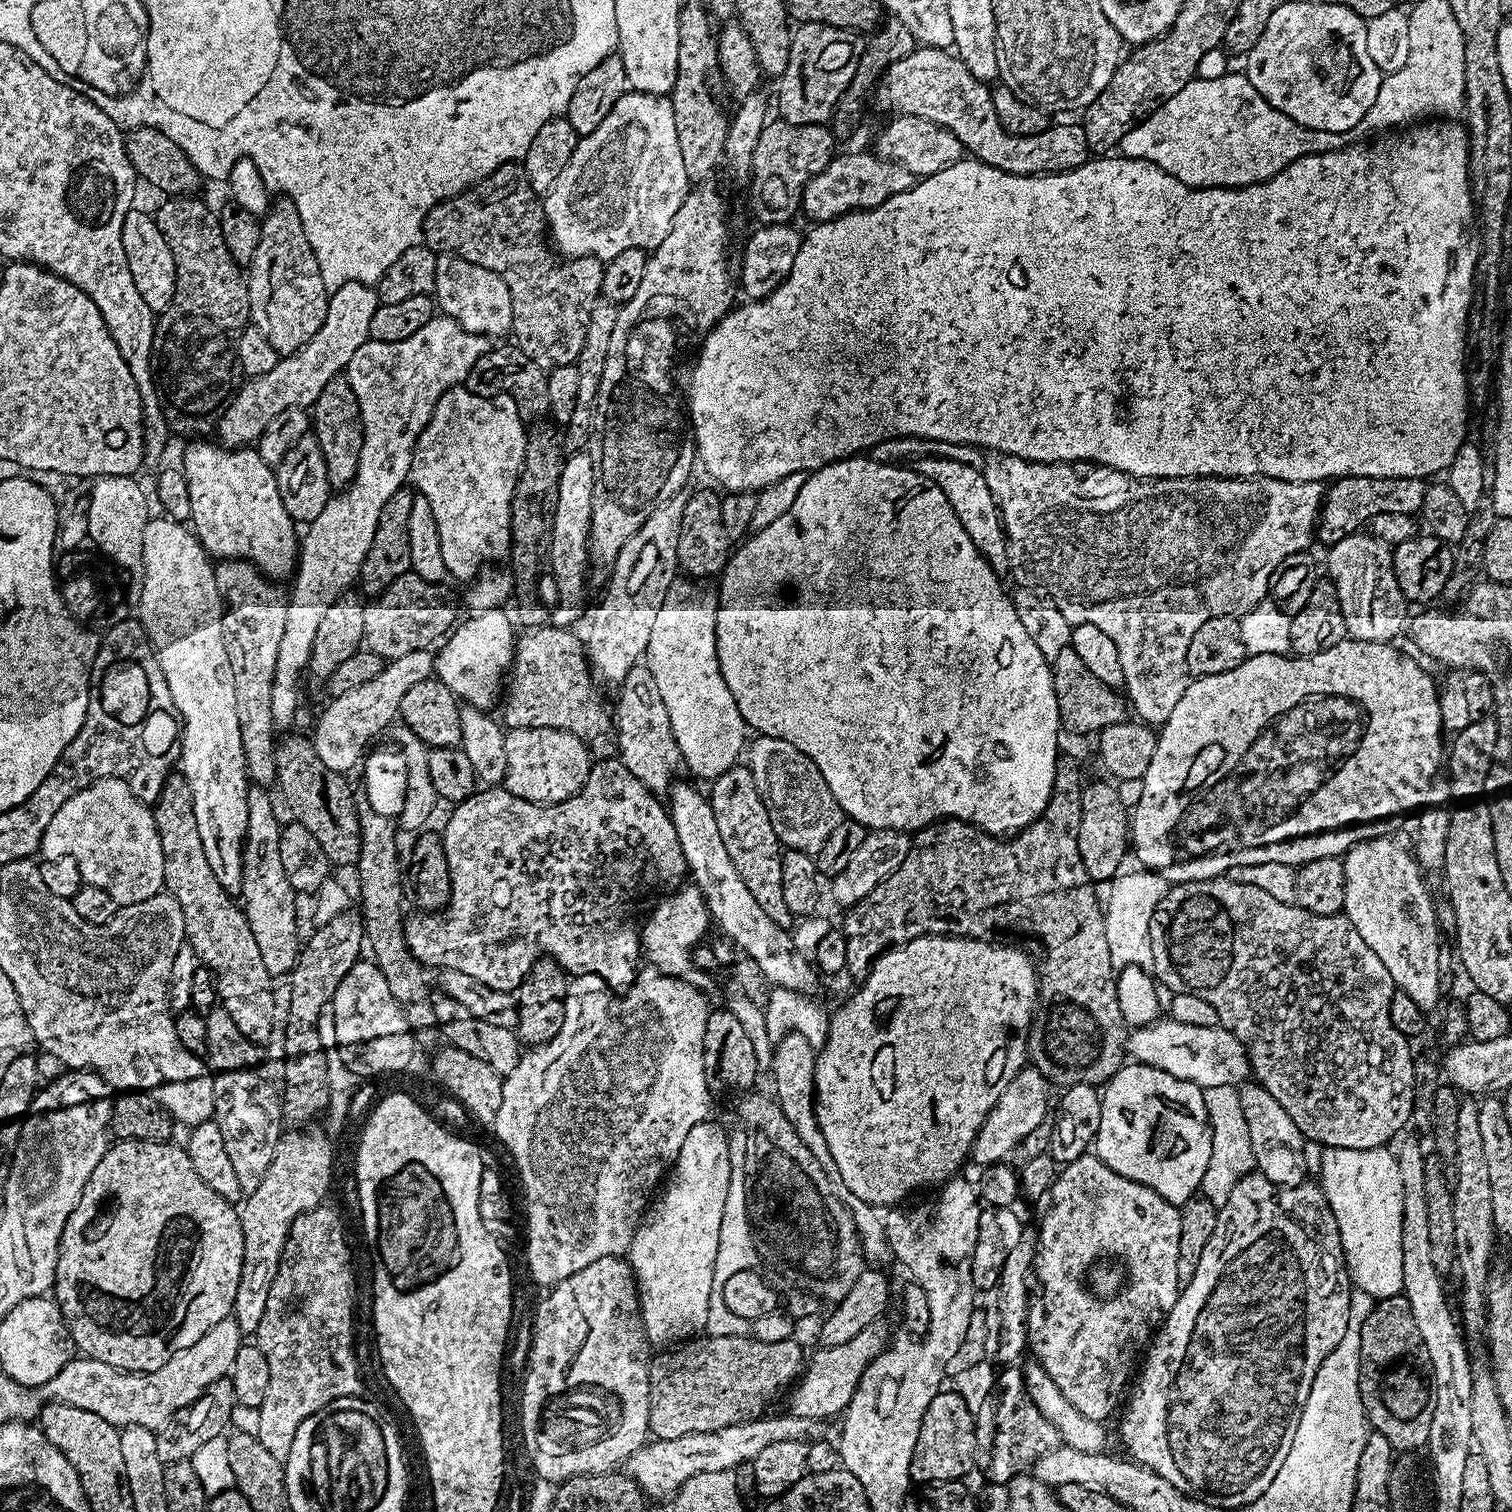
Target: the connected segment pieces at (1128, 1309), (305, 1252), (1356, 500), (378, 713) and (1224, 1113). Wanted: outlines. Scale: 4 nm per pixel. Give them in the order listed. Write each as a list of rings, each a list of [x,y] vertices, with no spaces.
[[[1085,1154],[1078,1157],[1074,1162],[1063,1165],[1059,1169],[1056,1181],[1050,1193],[1052,1209],[1048,1212],[1048,1217],[1040,1226],[1040,1236],[1036,1245],[1036,1263],[1034,1265],[1034,1276],[1040,1279],[1040,1297],[1031,1301],[1028,1309],[1028,1338],[1030,1341],[1030,1352],[1033,1352],[1035,1359],[1050,1378],[1054,1378],[1054,1384],[1072,1406],[1080,1414],[1086,1414],[1086,1418],[1107,1421],[1107,1416],[1119,1409],[1120,1395],[1124,1392],[1124,1387],[1128,1384],[1128,1379],[1132,1376],[1132,1363],[1136,1359],[1141,1359],[1142,1353],[1149,1347],[1154,1336],[1154,1327],[1163,1325],[1164,1317],[1174,1306],[1177,1296],[1180,1294],[1181,1285],[1178,1282],[1178,1238],[1182,1238],[1182,1218],[1180,1208],[1171,1204],[1162,1194],[1158,1194],[1150,1186],[1142,1182],[1136,1182],[1122,1174],[1115,1172],[1100,1160],[1095,1154]]]
[[[328,1207],[312,1208],[309,1212],[303,1212],[292,1223],[292,1229],[278,1266],[278,1274],[274,1276],[274,1286],[270,1286],[270,1295],[266,1298],[266,1314],[262,1314],[262,1322],[254,1333],[255,1343],[260,1346],[266,1358],[269,1359],[270,1366],[270,1382],[269,1389],[266,1390],[267,1403],[262,1408],[263,1415],[269,1421],[270,1419],[276,1420],[276,1425],[273,1428],[268,1426],[263,1429],[262,1439],[273,1452],[284,1458],[290,1454],[290,1446],[294,1446],[293,1429],[302,1426],[302,1422],[306,1422],[306,1418],[310,1418],[315,1412],[322,1410],[322,1406],[326,1406],[338,1398],[358,1396],[365,1391],[363,1389],[364,1380],[360,1377],[360,1364],[356,1361],[356,1348],[352,1345],[352,1307],[356,1304],[356,1276],[352,1273],[352,1256],[348,1253],[348,1240],[344,1237],[344,1220],[334,1209]]]
[[[1342,476],[1327,489],[1319,519],[1318,540],[1331,546],[1349,539],[1360,527],[1371,525],[1372,519],[1384,514],[1416,516],[1423,513],[1429,492],[1429,481],[1414,478],[1378,478],[1377,476]]]
[[[379,676],[361,687],[354,687],[346,694],[330,700],[323,712],[312,741],[315,752],[330,770],[349,773],[363,759],[370,740],[376,737],[392,720],[399,715],[401,704],[400,688],[402,684],[392,684],[392,676]]]
[[[1230,1085],[1210,1086],[1204,1089],[1204,1101],[1212,1130],[1212,1153],[1206,1166],[1202,1195],[1220,1209],[1230,1198],[1230,1190],[1234,1190],[1237,1182],[1256,1168],[1256,1158],[1239,1091]]]

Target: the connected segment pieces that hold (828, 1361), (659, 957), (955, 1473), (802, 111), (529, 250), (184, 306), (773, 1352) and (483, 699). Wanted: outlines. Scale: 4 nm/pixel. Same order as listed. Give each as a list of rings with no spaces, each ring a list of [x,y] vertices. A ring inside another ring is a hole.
[[[875,1327],[860,1331],[850,1342],[842,1343],[838,1347],[821,1347],[819,1351],[809,1357],[801,1380],[797,1383],[795,1402],[804,1406],[802,1414],[816,1419],[829,1419],[828,1416],[841,1415],[852,1402],[858,1389],[860,1380],[877,1356],[883,1351],[886,1342]]]
[[[681,887],[668,899],[653,910],[649,920],[647,917],[643,921],[642,946],[646,951],[646,960],[652,963],[649,965],[657,966],[666,974],[680,974],[683,973],[683,968],[693,967],[692,949],[703,941],[700,939],[708,928],[708,916],[704,913],[704,900],[696,888]]]
[[[941,1390],[926,1406],[921,1433],[914,1446],[913,1469],[927,1482],[960,1482],[976,1464],[978,1420],[974,1411],[955,1390]]]
[[[801,23],[792,38],[790,62],[778,76],[779,119],[791,124],[828,124],[837,102],[842,98],[840,88],[847,90],[852,84],[848,76],[854,78],[864,45],[865,41],[859,32],[824,24]],[[824,44],[836,44],[836,48],[824,48]]]
[[[502,166],[465,192],[429,208],[424,217],[423,243],[437,254],[474,262],[474,266],[482,266],[506,282],[512,295],[511,335],[516,336],[517,346],[525,348],[533,361],[544,366],[576,364],[588,333],[586,314],[576,310],[576,306],[558,310],[558,332],[550,334],[548,342],[546,310],[536,302],[538,296],[544,298],[548,292],[542,286],[544,280],[556,276],[548,270],[553,263],[554,252],[550,247],[546,204],[527,179],[520,174],[515,176],[512,170]]]
[[[192,194],[187,196],[174,196],[165,199],[165,204],[160,209],[155,209],[154,212],[156,225],[159,226],[162,234],[167,238],[168,245],[174,254],[174,260],[176,262],[176,294],[172,299],[171,306],[159,317],[160,325],[155,325],[154,360],[158,365],[158,392],[166,401],[166,407],[171,412],[176,412],[176,416],[188,416],[188,420],[204,420],[204,424],[209,424],[212,429],[215,429],[219,425],[221,418],[226,414],[226,410],[230,410],[234,398],[240,393],[241,386],[246,382],[246,377],[242,370],[242,362],[240,361],[240,339],[244,333],[246,321],[250,316],[249,305],[245,303],[248,298],[248,282],[241,265],[237,264],[230,250],[226,248],[226,238],[222,236],[219,215],[215,211],[211,212],[202,201],[196,199],[200,198]]]
[[[707,1334],[697,1335],[695,1338],[689,1339],[687,1342],[681,1343],[679,1346],[673,1347],[671,1350],[664,1350],[661,1356],[653,1355],[650,1360],[650,1384],[652,1385],[652,1394],[650,1397],[650,1409],[648,1411],[648,1426],[651,1435],[658,1440],[669,1440],[670,1438],[682,1438],[686,1434],[700,1434],[702,1432],[720,1432],[726,1426],[731,1424],[743,1424],[749,1418],[755,1417],[757,1414],[763,1413],[764,1400],[771,1398],[775,1392],[780,1392],[788,1383],[795,1381],[801,1375],[802,1369],[806,1364],[806,1352],[795,1344],[795,1339],[788,1339],[780,1342],[760,1341],[752,1334],[747,1336],[709,1336]]]
[[[490,608],[466,621],[435,657],[435,675],[467,705],[491,709],[502,676],[516,656],[518,636],[509,616],[499,608]]]

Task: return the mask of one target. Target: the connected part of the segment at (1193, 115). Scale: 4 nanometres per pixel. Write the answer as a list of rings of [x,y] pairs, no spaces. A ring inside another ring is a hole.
[[[1216,74],[1213,80],[1197,78],[1185,86],[1175,100],[1169,100],[1153,116],[1143,120],[1124,139],[1123,151],[1138,160],[1149,160],[1171,176],[1177,176],[1191,188],[1244,188],[1247,184],[1262,184],[1271,180],[1295,160],[1309,152],[1335,152],[1345,147],[1346,140],[1339,132],[1313,132],[1282,114],[1257,90],[1247,75]]]

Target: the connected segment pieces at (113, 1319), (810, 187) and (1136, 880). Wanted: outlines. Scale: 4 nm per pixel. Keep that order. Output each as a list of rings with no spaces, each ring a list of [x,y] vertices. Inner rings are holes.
[[[116,1140],[108,1147],[106,1154],[95,1161],[94,1174],[87,1177],[86,1186],[78,1198],[78,1206],[74,1206],[62,1230],[54,1299],[60,1305],[75,1347],[87,1359],[106,1362],[106,1366],[114,1366],[120,1372],[153,1372],[166,1366],[166,1362],[170,1362],[174,1354],[186,1350],[186,1346],[194,1346],[194,1342],[198,1342],[198,1338],[202,1338],[210,1326],[218,1326],[218,1322],[229,1319],[232,1303],[238,1294],[238,1280],[244,1261],[239,1211],[229,1200],[202,1182],[187,1151],[171,1142],[159,1144],[149,1140]],[[178,1214],[190,1214],[200,1222],[200,1228],[204,1230],[202,1260],[198,1262],[198,1270],[194,1270],[172,1326],[166,1332],[156,1332],[152,1338],[134,1336],[134,1332],[124,1330],[124,1326],[132,1326],[132,1314],[138,1314],[136,1300],[140,1294],[140,1282],[146,1278],[162,1282],[172,1278],[170,1254],[176,1244],[174,1224]]]
[[[848,152],[845,156],[837,154],[822,174],[810,178],[804,188],[803,215],[808,215],[812,222],[834,220],[845,212],[876,208],[894,194],[902,194],[912,188],[914,175],[910,170],[895,164],[893,160],[882,160],[868,152]]]
[[[1139,870],[1140,872],[1125,871],[1115,881],[1116,889],[1112,892],[1112,909],[1107,909],[1106,919],[1102,924],[1102,930],[1108,935],[1108,947],[1111,959],[1121,960],[1124,966],[1144,966],[1152,956],[1152,919],[1160,908],[1160,903],[1166,900],[1170,892],[1169,881],[1165,880],[1155,870]]]

